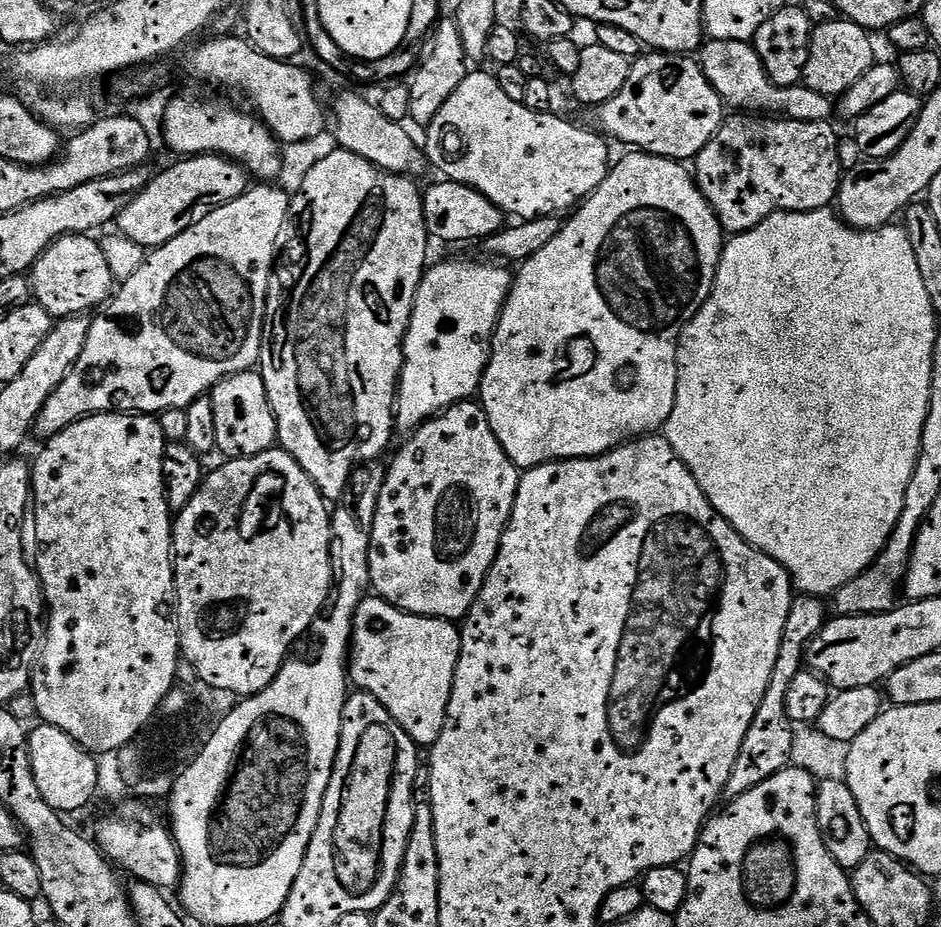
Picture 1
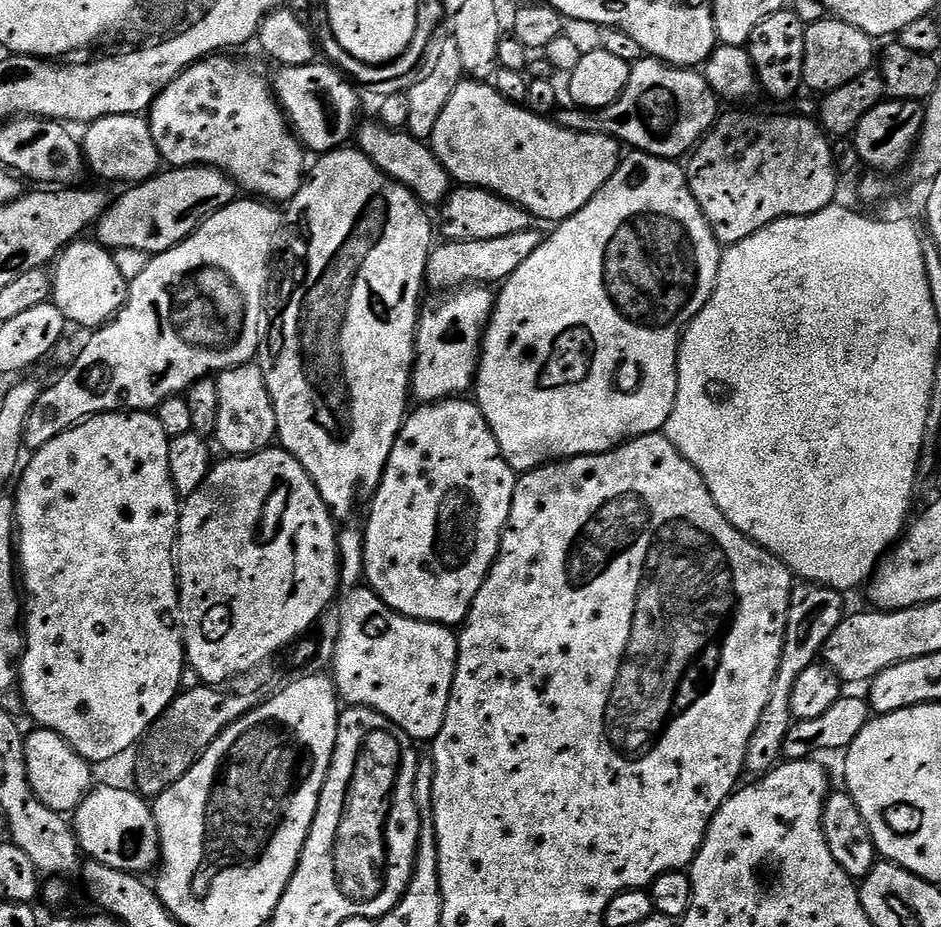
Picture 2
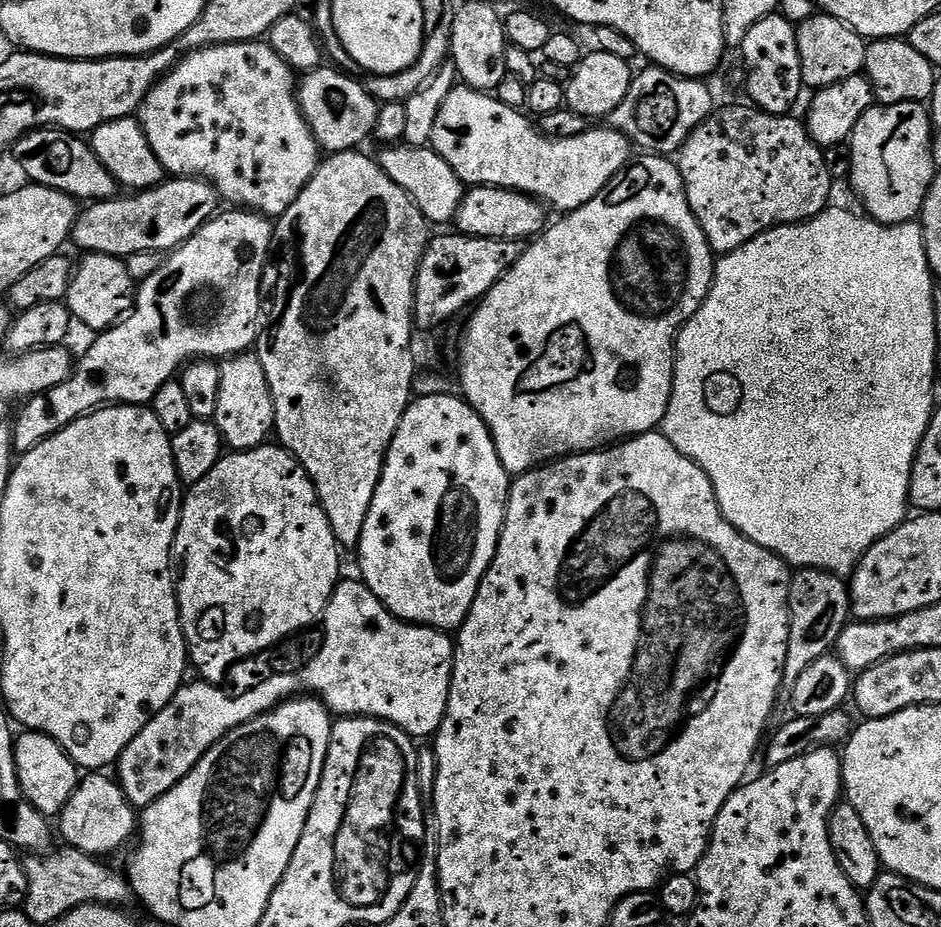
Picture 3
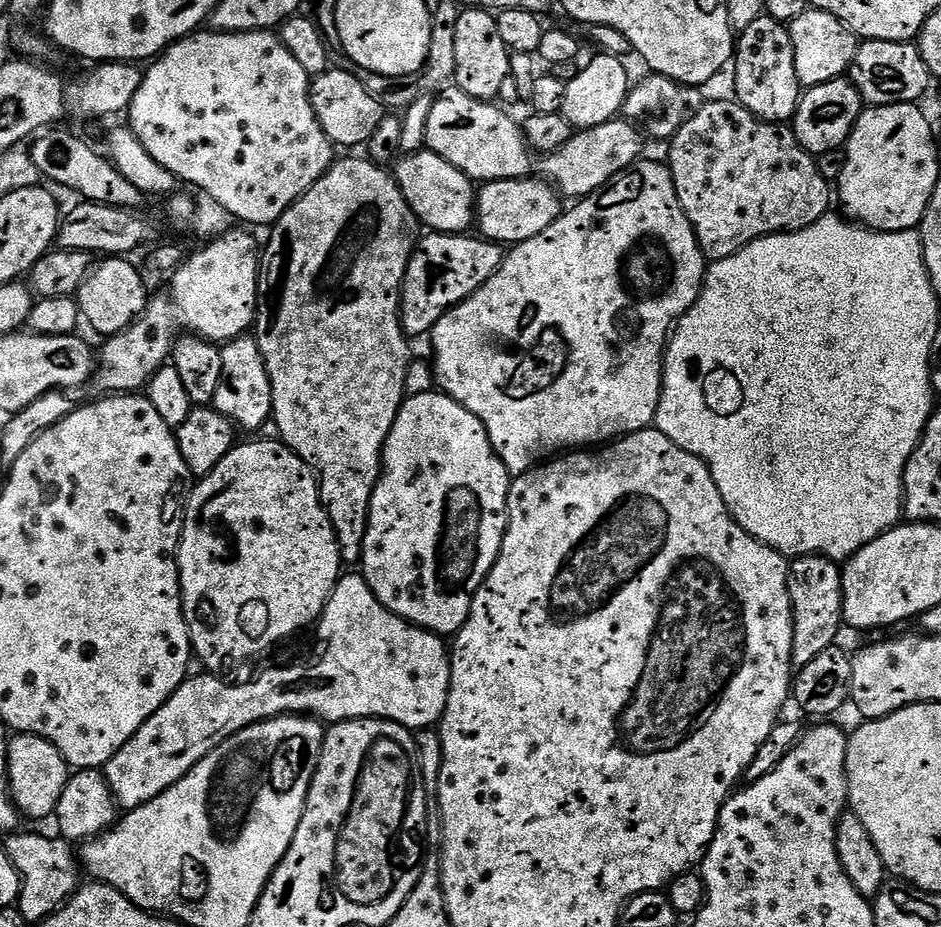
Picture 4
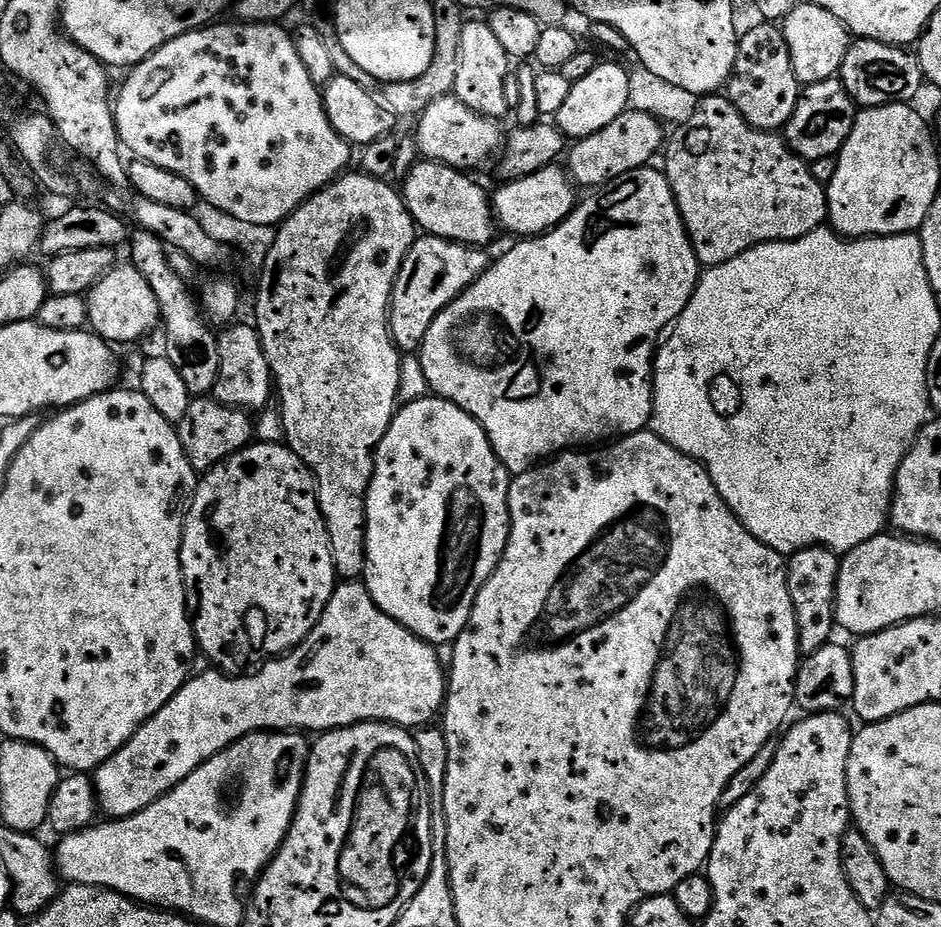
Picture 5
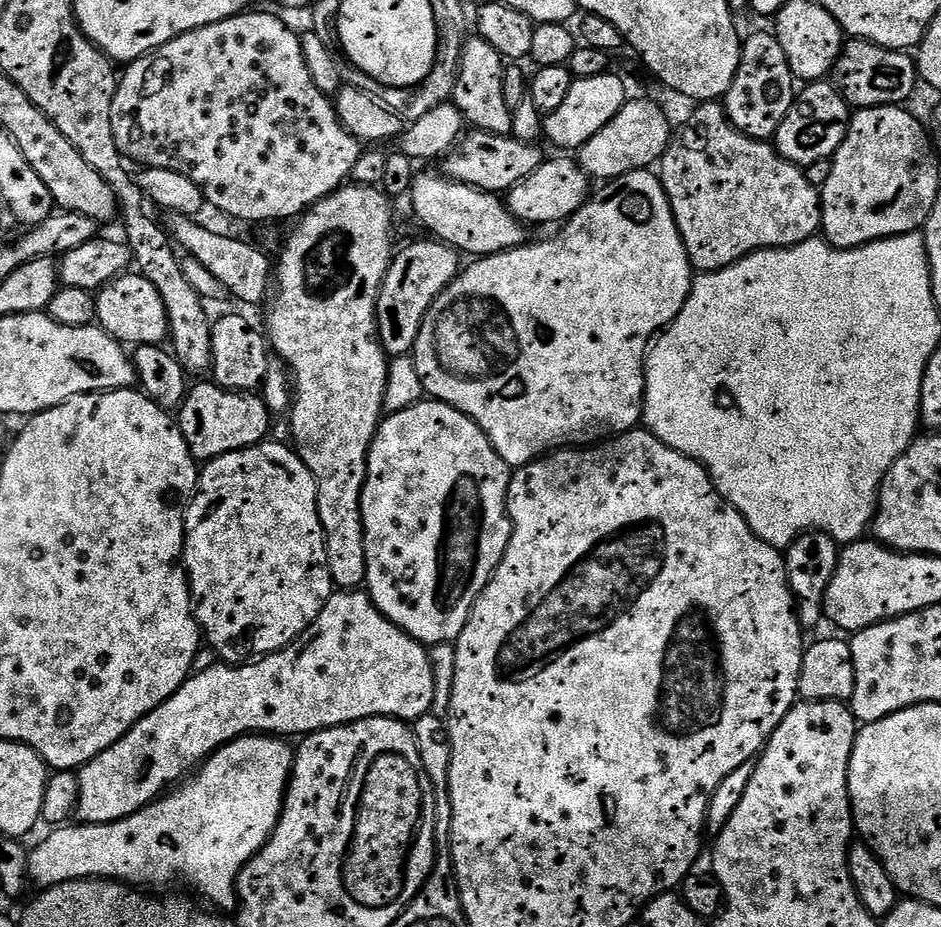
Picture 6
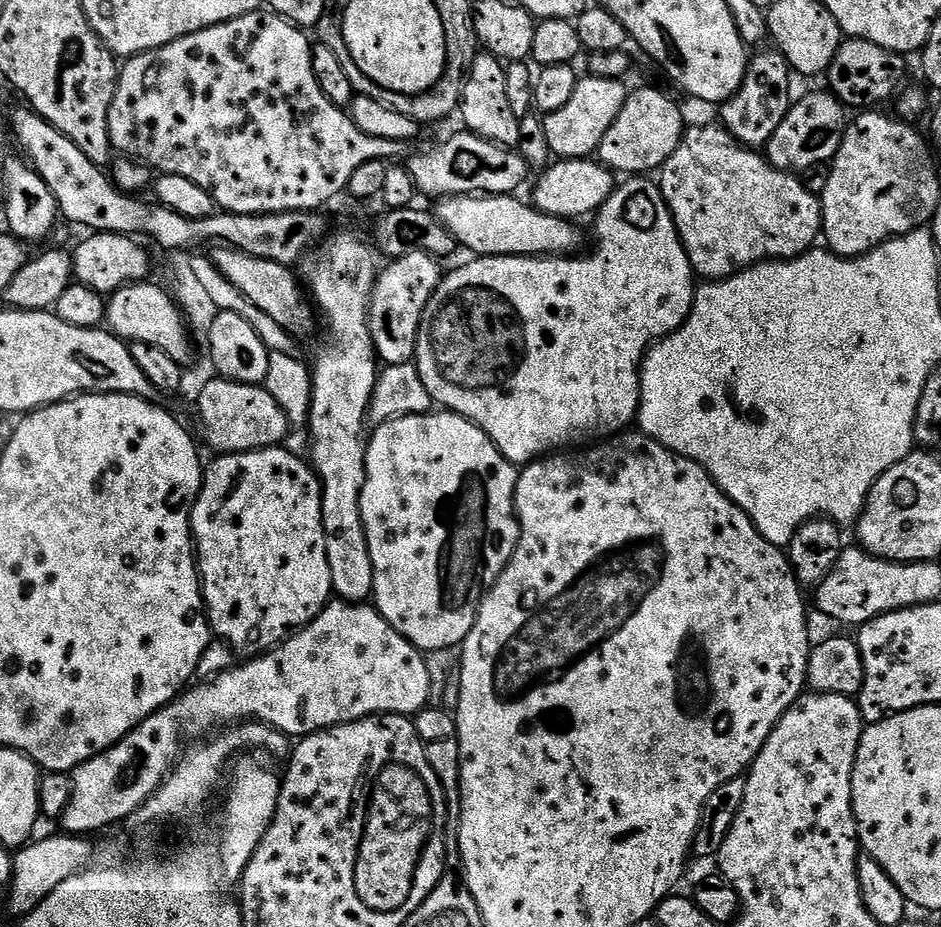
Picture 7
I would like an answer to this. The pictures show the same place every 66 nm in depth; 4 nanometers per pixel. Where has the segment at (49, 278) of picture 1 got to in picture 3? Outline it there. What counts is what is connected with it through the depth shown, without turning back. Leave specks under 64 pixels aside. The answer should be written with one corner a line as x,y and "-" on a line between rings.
93,252
83,259
81,264
75,265
72,278
68,281
66,303
77,325
85,324
93,328
93,333
99,334
120,323
132,311
138,284
130,278
128,265
121,257

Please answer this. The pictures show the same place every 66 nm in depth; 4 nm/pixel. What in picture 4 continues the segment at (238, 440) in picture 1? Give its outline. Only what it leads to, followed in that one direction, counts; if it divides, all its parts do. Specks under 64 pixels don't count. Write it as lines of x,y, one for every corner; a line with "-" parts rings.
245,334
237,340
227,341
220,353
222,379
218,381
218,391
214,393
211,407
231,420
237,429
256,432
264,423
272,420
272,387
262,350
251,335

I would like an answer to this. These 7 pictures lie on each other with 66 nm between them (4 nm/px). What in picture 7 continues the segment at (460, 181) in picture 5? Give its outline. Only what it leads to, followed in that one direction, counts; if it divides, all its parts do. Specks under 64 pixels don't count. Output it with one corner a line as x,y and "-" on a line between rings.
515,195
507,196
446,196
434,208
441,226
456,239
461,249
469,248
472,254
482,256
564,256
581,251
580,232
570,220
563,220
537,210
531,203
523,204

